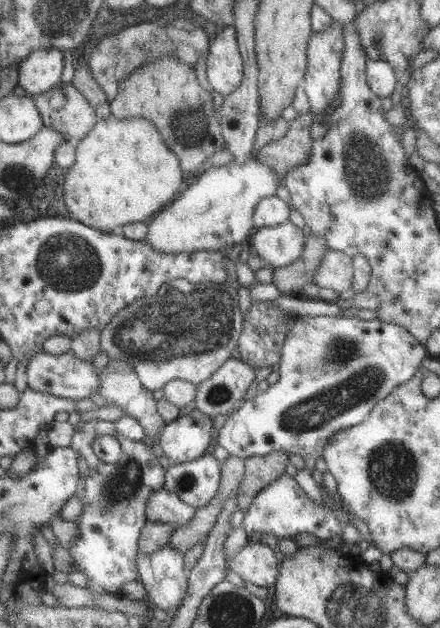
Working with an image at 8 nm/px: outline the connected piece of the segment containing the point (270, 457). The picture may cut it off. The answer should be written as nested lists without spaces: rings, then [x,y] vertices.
[[[278,451],[248,457],[244,478],[237,489],[237,509],[246,512],[261,489],[285,475],[289,458],[289,455]]]

